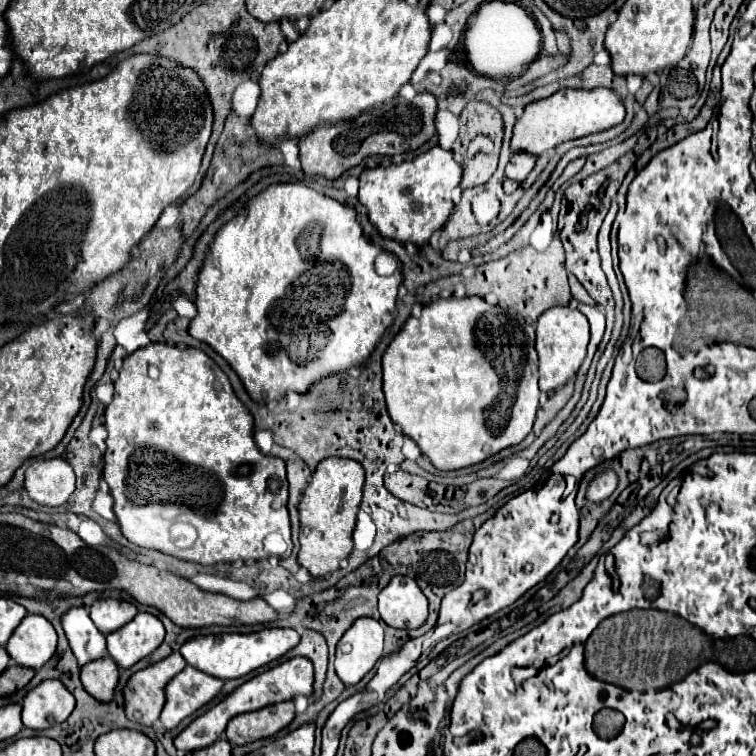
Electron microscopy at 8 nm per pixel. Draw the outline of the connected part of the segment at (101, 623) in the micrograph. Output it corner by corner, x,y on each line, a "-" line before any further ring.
111,597
109,599
97,599
89,609
91,621
105,635
127,625
135,615
137,615
137,607
133,603
111,599

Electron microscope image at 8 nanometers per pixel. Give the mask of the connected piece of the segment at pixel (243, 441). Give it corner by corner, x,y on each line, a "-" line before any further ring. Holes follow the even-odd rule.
149,343
127,355
115,381
113,401
105,409
105,427
109,437
105,441
103,479
115,499
113,511
117,525
129,543
157,549
183,561
215,565
267,557
263,539
269,533
281,533
289,545
285,557
291,553
285,463
279,457
261,455
261,451
257,451
251,413
235,397
227,375
221,375
215,361
203,351
-
185,525
195,529
195,541
189,545
181,539

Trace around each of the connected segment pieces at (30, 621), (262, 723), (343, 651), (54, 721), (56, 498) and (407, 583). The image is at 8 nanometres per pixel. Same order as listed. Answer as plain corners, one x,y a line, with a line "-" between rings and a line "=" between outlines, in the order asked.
27,615
13,631
5,649
17,665
41,669
53,657
55,647
57,633
53,625
41,619
41,615
=
293,701
277,703
275,707
265,707
261,711
243,713
229,721
227,725
227,741
231,745
247,745
257,739
273,737
281,729
285,729
295,717
=
361,617
337,643
335,671
347,685
359,683
383,657
383,625
377,619
=
47,679
31,689
23,699
23,725
33,731
45,731
63,723
75,707
73,695
57,679
=
63,457
35,461
27,467
25,489
39,505
59,507
75,491
73,467
=
397,575
379,593
379,615
389,627
417,629
427,619
427,599
415,579

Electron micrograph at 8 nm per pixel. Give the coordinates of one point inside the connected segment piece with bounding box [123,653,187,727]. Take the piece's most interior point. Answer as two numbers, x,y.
145,695

